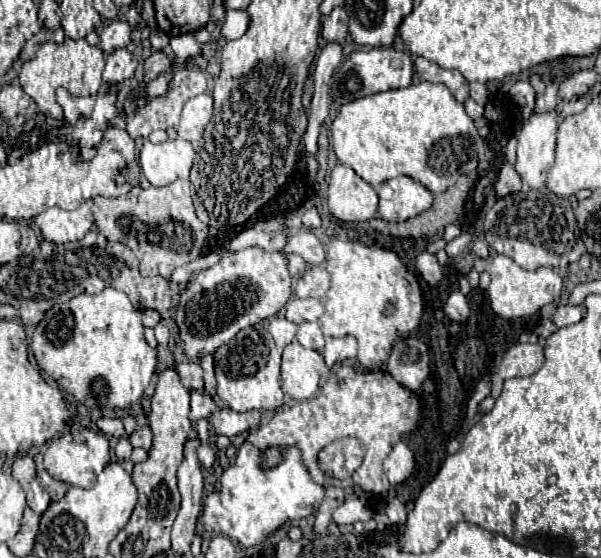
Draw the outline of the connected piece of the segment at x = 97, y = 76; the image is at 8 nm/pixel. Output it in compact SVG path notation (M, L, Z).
M65 38L61 46L57 46L55 42L43 44L37 56L23 64L19 82L23 92L35 100L41 114L51 116L55 120L63 120L63 110L55 100L55 90L63 86L73 96L93 96L101 88L101 72L104 68L105 56L97 46L89 46L87 40Z

